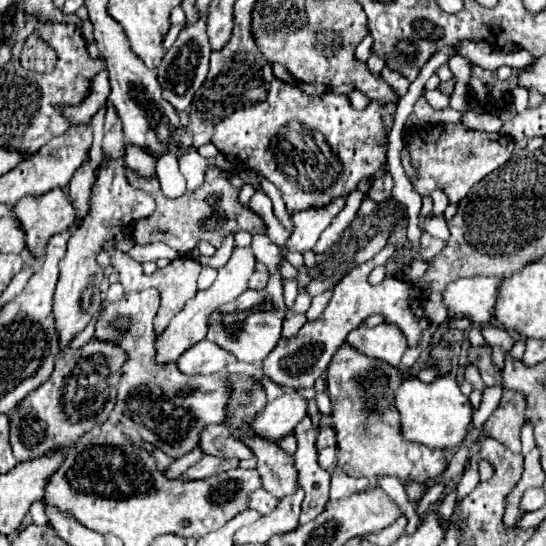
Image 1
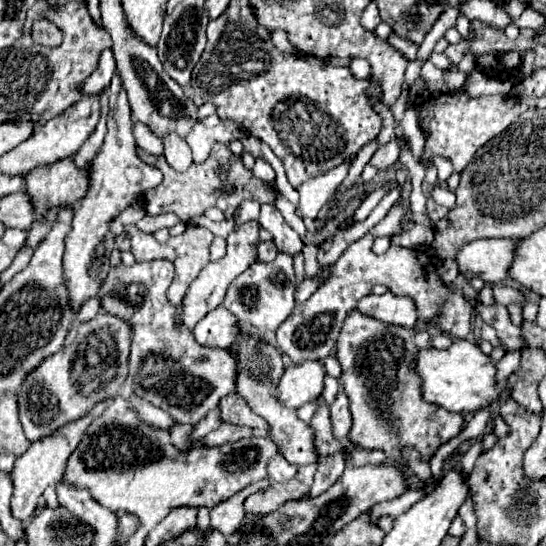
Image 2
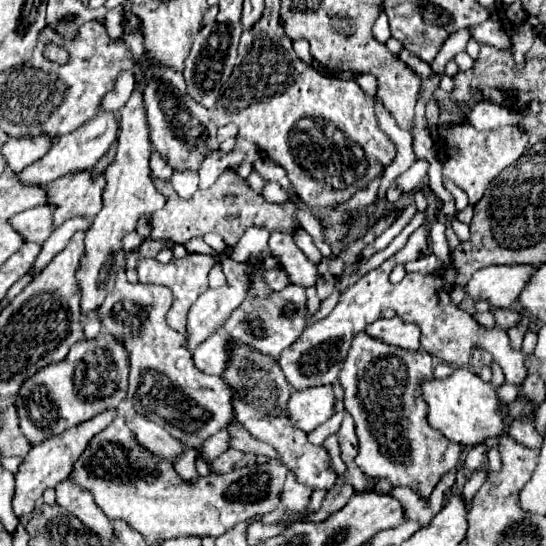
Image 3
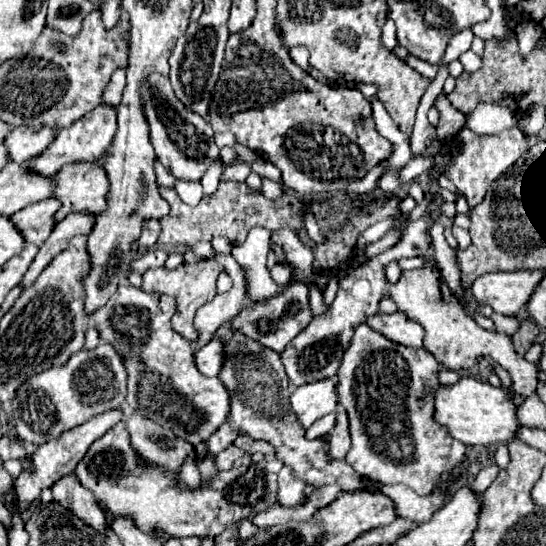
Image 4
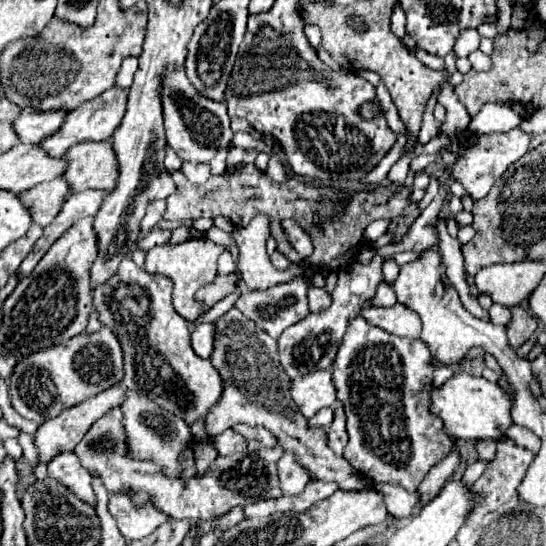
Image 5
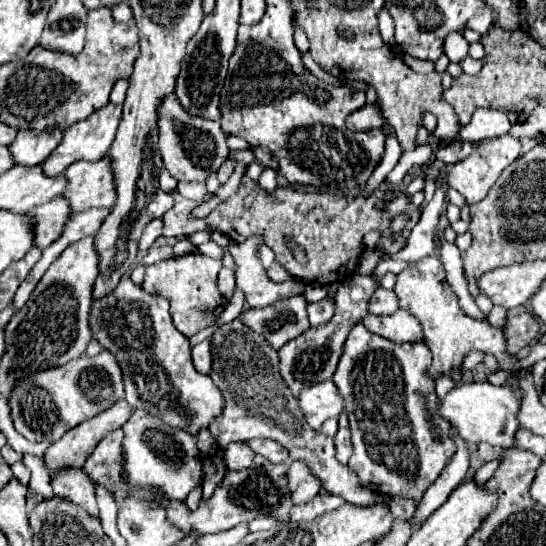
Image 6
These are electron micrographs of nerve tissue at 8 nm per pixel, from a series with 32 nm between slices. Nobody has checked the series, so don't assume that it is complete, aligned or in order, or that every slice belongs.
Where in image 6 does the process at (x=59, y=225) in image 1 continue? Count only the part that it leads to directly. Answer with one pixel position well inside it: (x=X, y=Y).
(x=91, y=185)

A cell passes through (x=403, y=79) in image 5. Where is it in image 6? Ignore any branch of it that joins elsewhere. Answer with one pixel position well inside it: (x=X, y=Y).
(x=339, y=11)

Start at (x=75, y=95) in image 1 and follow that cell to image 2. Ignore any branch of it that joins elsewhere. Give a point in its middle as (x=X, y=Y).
(x=26, y=81)

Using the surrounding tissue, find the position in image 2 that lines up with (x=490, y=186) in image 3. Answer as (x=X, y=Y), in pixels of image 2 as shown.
(x=476, y=156)

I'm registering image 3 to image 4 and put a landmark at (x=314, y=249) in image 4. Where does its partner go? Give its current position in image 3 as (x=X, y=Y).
(x=317, y=259)

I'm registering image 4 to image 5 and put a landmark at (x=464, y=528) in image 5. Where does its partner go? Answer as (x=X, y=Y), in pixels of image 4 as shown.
(x=482, y=531)

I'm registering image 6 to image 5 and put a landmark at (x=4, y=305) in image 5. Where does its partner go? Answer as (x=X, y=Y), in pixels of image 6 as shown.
(x=4, y=329)

